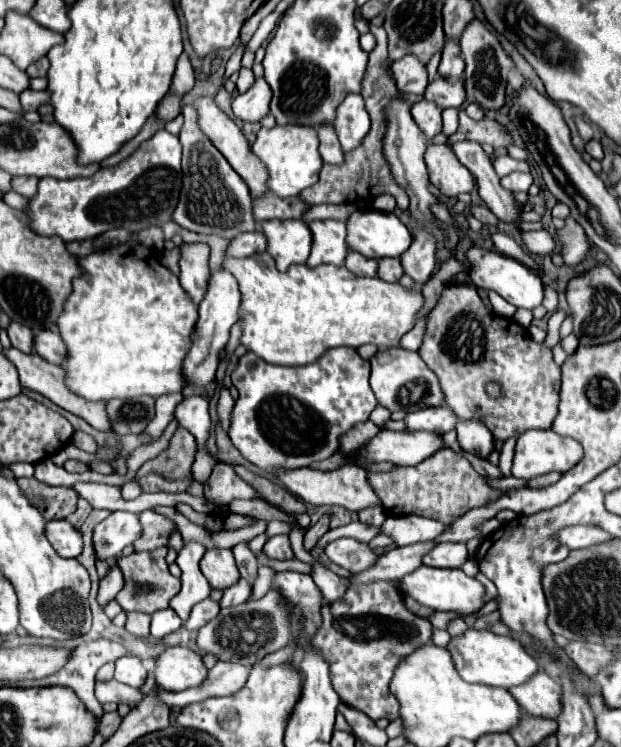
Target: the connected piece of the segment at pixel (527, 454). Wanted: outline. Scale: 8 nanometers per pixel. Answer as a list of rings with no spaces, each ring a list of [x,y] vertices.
[[[530,429],[518,437],[512,475],[532,479],[550,471],[568,471],[582,457],[582,447],[550,429]]]

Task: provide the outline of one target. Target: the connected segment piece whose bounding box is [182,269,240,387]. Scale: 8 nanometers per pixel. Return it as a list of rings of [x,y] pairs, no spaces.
[[[224,269],[212,273],[206,297],[202,299],[200,309],[198,309],[200,317],[196,321],[192,347],[182,363],[182,375],[188,385],[206,387],[208,383],[212,383],[216,379],[216,369],[220,365],[220,353],[224,351],[224,347],[230,339],[232,325],[238,323],[238,305],[240,305],[240,291],[238,291],[236,279],[232,279],[232,275],[228,275]]]

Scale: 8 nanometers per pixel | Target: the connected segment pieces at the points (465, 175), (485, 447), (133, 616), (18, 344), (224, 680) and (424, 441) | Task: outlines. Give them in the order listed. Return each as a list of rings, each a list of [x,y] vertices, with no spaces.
[[[428,145],[426,149],[428,175],[434,187],[446,197],[458,197],[460,193],[472,193],[476,181],[472,173],[458,161],[450,145]]]
[[[458,421],[456,423],[456,431],[458,431],[458,443],[464,451],[474,453],[482,459],[486,459],[490,455],[490,451],[494,449],[494,437],[490,433],[488,427],[484,427],[482,421]]]
[[[128,613],[126,631],[136,637],[148,637],[150,635],[150,615],[144,613]]]
[[[12,321],[6,331],[8,331],[8,337],[12,341],[12,347],[16,347],[16,349],[20,349],[24,353],[32,353],[32,339],[34,339],[34,335],[32,335],[32,331],[28,327],[24,327],[18,321]]]
[[[216,663],[208,671],[208,677],[202,681],[202,685],[180,691],[180,693],[160,689],[158,695],[160,695],[160,701],[164,705],[168,705],[170,709],[174,709],[174,707],[182,709],[190,703],[200,703],[200,701],[210,699],[210,697],[234,695],[238,689],[244,687],[248,673],[250,673],[250,669],[240,667],[238,663]]]
[[[382,429],[356,453],[372,463],[394,463],[394,465],[416,465],[442,449],[440,435],[428,431],[388,431]]]

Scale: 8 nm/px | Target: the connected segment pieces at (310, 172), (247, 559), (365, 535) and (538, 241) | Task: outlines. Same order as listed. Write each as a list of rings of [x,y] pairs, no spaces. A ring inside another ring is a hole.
[[[262,127],[256,137],[256,143],[252,145],[252,153],[268,169],[268,191],[282,199],[296,197],[300,191],[312,187],[318,181],[322,169],[322,157],[318,153],[318,135],[312,127]]]
[[[238,543],[236,547],[232,547],[236,563],[238,563],[238,571],[242,577],[248,577],[248,583],[254,585],[256,577],[258,577],[258,561],[254,557],[254,553],[246,547],[246,543]]]
[[[352,521],[352,523],[348,523],[348,525],[338,527],[338,529],[330,529],[330,531],[318,541],[318,547],[326,547],[328,541],[334,541],[334,539],[338,539],[338,537],[354,537],[354,539],[358,539],[358,541],[368,543],[368,541],[372,541],[372,539],[376,537],[376,533],[380,533],[380,531],[382,531],[382,527],[366,525],[366,523],[362,523],[362,521]]]
[[[540,229],[540,231],[528,231],[528,233],[522,233],[522,241],[524,245],[528,247],[530,253],[534,255],[548,255],[552,253],[554,249],[554,239],[548,231]]]

